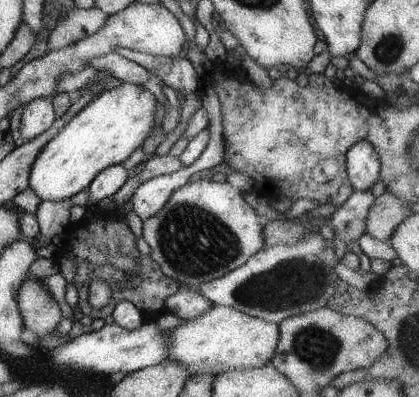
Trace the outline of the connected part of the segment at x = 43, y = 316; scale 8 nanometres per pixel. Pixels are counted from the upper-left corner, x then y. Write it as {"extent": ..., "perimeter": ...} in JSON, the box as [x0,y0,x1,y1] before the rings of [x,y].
{"extent":[16,276,62,339],"perimeter":[[[34,276],[20,283],[16,302],[23,326],[35,332],[37,339],[51,333],[62,318],[58,304]]]}

